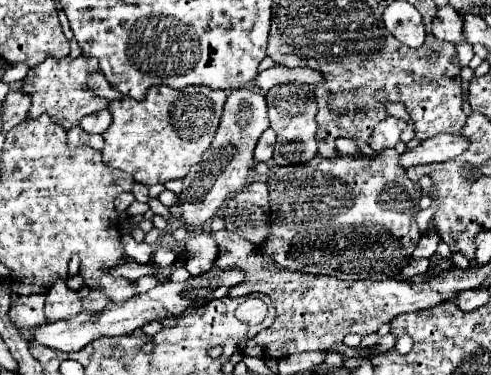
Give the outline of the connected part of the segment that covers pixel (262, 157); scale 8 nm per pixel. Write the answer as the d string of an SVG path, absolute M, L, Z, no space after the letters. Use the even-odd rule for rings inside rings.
M264 131L258 139L256 151L254 151L254 159L256 161L270 161L272 159L272 151L274 151L274 143L276 143L276 135L274 131Z

